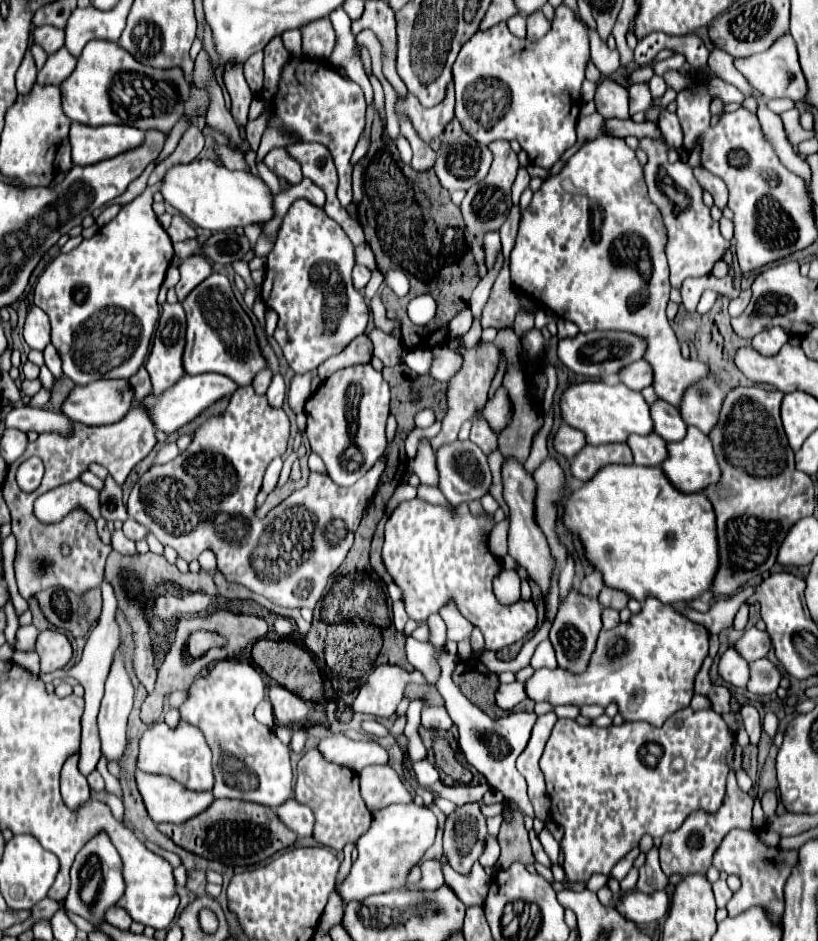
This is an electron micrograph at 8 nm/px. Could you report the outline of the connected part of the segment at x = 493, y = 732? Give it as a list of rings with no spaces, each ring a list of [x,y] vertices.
[[[451,654],[441,656],[441,678],[437,682],[437,690],[441,692],[441,696],[445,700],[445,706],[447,706],[447,712],[451,716],[451,720],[459,728],[459,746],[461,746],[467,762],[487,778],[491,788],[495,788],[503,796],[511,798],[527,816],[535,818],[533,806],[527,798],[525,778],[515,768],[515,760],[525,750],[527,740],[531,736],[531,728],[533,728],[537,716],[533,712],[513,712],[513,714],[509,714],[505,718],[499,718],[499,720],[489,718],[483,710],[479,710],[475,704],[471,704],[461,694],[461,690],[455,686],[455,682],[451,680],[451,672],[455,668],[455,662],[457,662],[457,658],[451,656]]]

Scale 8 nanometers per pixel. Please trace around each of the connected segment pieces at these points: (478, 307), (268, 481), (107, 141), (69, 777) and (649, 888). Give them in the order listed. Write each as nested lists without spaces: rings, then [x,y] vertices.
[[[497,252],[497,260],[495,260],[495,264],[493,264],[493,270],[491,270],[491,272],[487,272],[487,276],[479,282],[479,286],[477,286],[477,288],[473,290],[473,294],[471,294],[469,306],[471,306],[471,310],[473,310],[475,320],[479,320],[479,318],[481,318],[481,312],[483,312],[483,308],[485,308],[487,300],[489,300],[491,288],[493,288],[493,284],[495,284],[495,280],[497,280],[497,274],[499,274],[499,272],[501,272],[501,268],[503,268],[503,262],[505,262],[503,254],[501,254],[501,252]]]
[[[281,457],[275,458],[269,464],[269,466],[266,468],[263,477],[261,491],[265,492],[266,494],[269,494],[275,489],[280,477],[282,467],[283,467],[283,459]]]
[[[71,124],[69,132],[73,162],[79,166],[89,166],[107,158],[115,158],[137,146],[143,146],[145,132],[133,126],[79,126]]]
[[[77,754],[71,756],[61,770],[61,796],[67,804],[67,808],[71,808],[71,810],[79,810],[85,802],[91,800],[87,780],[77,770]]]
[[[657,848],[647,852],[647,862],[639,868],[639,882],[637,890],[639,892],[657,892],[667,886],[667,876],[659,868],[659,858],[657,858]]]

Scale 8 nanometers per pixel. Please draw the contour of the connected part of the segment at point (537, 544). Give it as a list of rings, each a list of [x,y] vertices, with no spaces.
[[[511,456],[503,460],[501,480],[503,480],[503,500],[509,506],[509,554],[527,570],[529,578],[541,586],[543,594],[547,594],[553,570],[553,558],[549,554],[549,546],[543,532],[535,526],[533,520],[533,498],[535,498],[533,476],[525,470],[525,466],[517,458]]]

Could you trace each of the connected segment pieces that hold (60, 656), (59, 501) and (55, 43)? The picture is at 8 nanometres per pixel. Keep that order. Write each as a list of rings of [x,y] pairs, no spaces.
[[[43,630],[37,642],[37,654],[41,658],[41,672],[55,672],[65,668],[73,656],[69,638],[59,630]]]
[[[73,480],[65,485],[57,486],[35,500],[35,516],[41,522],[59,522],[72,510],[85,510],[95,520],[99,514],[99,492],[81,480]]]
[[[41,26],[41,28],[33,30],[33,36],[35,36],[35,42],[47,50],[47,54],[53,54],[65,46],[65,30],[63,28]]]

